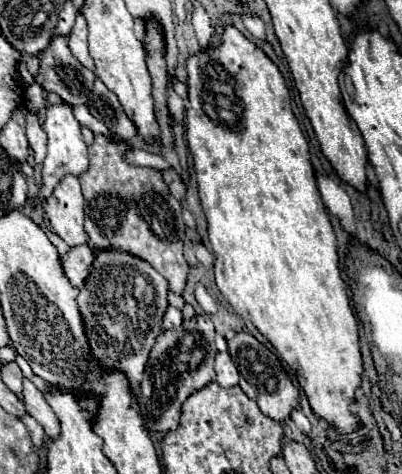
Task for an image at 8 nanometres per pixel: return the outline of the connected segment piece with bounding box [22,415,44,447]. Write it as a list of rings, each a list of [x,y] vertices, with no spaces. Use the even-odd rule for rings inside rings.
[[[24,415],[24,417],[22,417],[22,423],[26,423],[26,427],[28,427],[28,431],[30,431],[32,443],[34,443],[36,447],[40,447],[40,445],[44,443],[44,431],[42,431],[42,427],[40,427],[30,415]]]

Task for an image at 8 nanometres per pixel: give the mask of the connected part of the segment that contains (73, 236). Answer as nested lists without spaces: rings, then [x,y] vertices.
[[[66,175],[56,185],[52,197],[48,197],[44,211],[54,233],[58,233],[68,245],[88,243],[84,231],[84,197],[78,177]]]

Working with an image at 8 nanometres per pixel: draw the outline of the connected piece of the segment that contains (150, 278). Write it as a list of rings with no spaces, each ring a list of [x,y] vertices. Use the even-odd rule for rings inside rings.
[[[94,249],[90,275],[86,277],[86,283],[80,287],[76,303],[84,319],[84,331],[86,331],[86,337],[90,339],[94,359],[98,359],[98,365],[102,367],[102,371],[122,371],[126,379],[130,381],[132,391],[140,389],[146,359],[158,335],[162,333],[162,315],[166,313],[166,307],[168,307],[168,291],[170,287],[166,279],[154,267],[150,267],[150,263],[146,263],[144,259],[138,259],[136,255],[130,255],[126,251]]]

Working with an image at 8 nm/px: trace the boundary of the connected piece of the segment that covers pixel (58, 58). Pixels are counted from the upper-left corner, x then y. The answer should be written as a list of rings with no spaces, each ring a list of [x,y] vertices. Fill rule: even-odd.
[[[68,35],[52,37],[48,49],[40,55],[40,69],[34,81],[46,91],[60,95],[64,101],[78,105],[86,103],[96,75],[80,65],[78,81],[78,59],[68,47]]]

